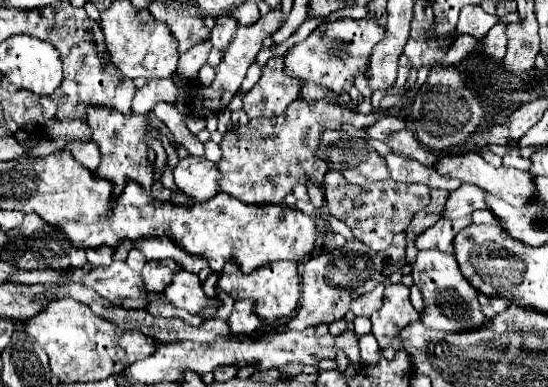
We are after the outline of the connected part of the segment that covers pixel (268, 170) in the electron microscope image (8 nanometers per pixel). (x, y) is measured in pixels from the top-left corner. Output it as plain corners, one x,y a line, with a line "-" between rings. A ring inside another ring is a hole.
297,99
287,111
269,119
251,119
243,127
233,127
219,143
223,157
215,163
221,171
221,191
249,205
279,205
297,183
321,183
327,173
327,163
315,155
323,131
339,131
343,125
357,129
371,127
383,113
353,113
329,101

